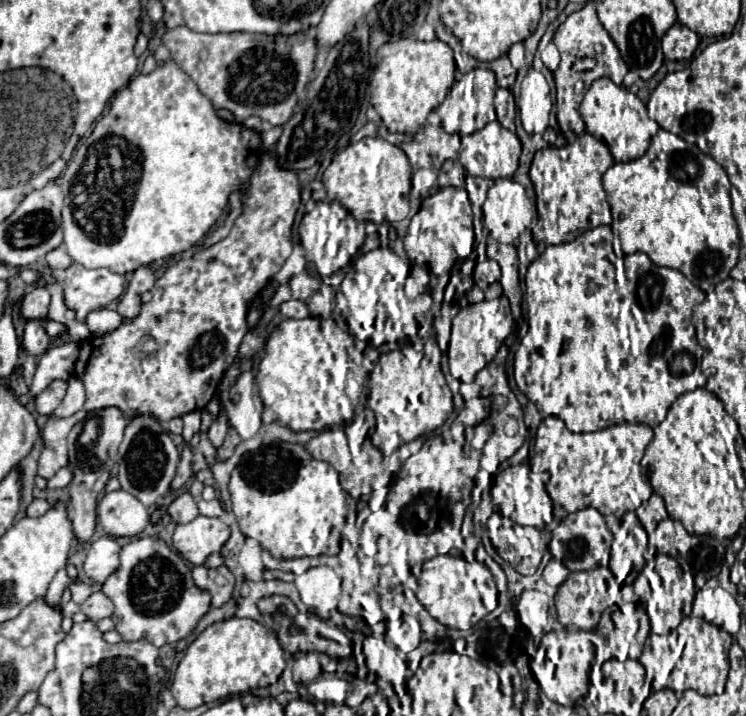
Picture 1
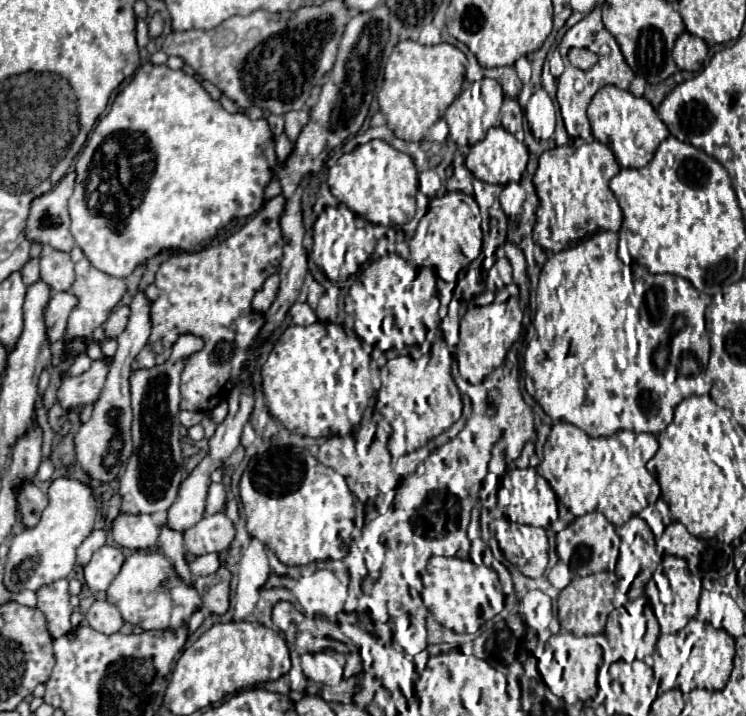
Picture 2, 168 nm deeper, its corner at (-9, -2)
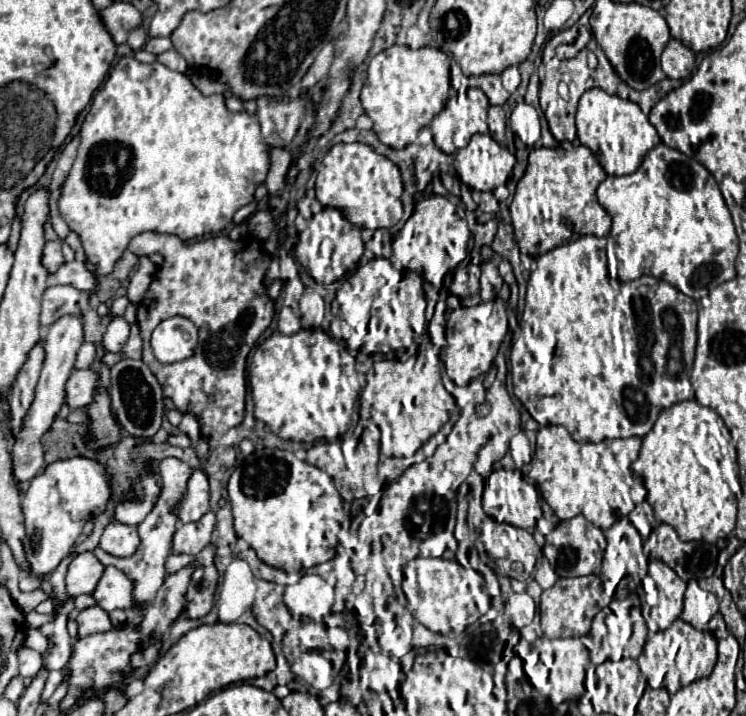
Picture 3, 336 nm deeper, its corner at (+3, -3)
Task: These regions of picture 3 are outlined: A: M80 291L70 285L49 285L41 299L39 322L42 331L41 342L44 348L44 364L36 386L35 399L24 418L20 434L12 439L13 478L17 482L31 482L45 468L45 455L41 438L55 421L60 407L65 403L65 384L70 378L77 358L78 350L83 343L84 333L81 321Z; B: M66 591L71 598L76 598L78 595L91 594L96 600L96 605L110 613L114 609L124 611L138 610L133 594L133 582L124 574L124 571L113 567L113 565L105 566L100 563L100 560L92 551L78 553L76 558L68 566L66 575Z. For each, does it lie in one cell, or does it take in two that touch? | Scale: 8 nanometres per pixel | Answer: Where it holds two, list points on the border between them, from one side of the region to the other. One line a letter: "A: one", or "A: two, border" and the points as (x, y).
A: two, border (79, 315), (72, 313), (64, 314), (43, 329)
B: two, border (105, 566), (101, 577), (90, 593)

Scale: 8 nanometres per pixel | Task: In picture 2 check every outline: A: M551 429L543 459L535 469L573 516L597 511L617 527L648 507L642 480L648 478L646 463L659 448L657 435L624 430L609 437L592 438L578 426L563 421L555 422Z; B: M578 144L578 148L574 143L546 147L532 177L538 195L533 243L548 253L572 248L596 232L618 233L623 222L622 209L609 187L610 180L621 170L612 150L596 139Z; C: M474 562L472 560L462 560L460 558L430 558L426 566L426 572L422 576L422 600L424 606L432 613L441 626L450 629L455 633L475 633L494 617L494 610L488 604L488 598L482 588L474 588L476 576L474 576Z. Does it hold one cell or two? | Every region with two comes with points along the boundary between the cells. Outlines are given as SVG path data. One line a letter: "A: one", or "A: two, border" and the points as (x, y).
A: one
B: one
C: one

